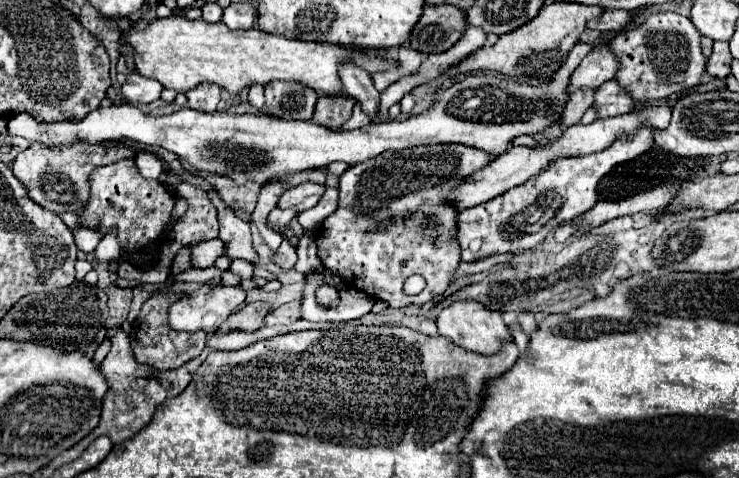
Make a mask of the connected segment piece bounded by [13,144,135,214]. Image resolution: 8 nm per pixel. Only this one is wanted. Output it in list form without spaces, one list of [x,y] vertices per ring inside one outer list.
[[[31,144],[13,162],[13,172],[27,186],[29,196],[45,210],[51,210],[55,214],[63,214],[63,212],[75,214],[77,210],[85,208],[85,202],[89,202],[91,170],[125,158],[135,158],[135,152],[125,146],[75,144],[75,146],[61,146],[61,148],[45,148],[41,144]]]

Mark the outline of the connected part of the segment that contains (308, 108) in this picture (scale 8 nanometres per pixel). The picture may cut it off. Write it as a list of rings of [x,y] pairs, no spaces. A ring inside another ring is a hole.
[[[267,82],[265,110],[275,118],[311,120],[319,94],[299,82]]]

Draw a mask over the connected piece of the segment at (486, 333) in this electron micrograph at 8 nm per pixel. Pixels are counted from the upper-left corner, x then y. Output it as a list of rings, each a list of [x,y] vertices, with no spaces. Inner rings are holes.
[[[467,298],[465,302],[453,302],[445,310],[441,310],[441,314],[437,316],[437,328],[441,336],[477,354],[495,354],[505,340],[511,340],[511,332],[505,326],[501,314],[491,312],[487,306],[481,306],[481,302],[473,302],[471,298]]]

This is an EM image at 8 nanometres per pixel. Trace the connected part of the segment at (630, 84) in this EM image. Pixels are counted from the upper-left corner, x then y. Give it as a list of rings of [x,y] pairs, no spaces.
[[[675,12],[651,14],[647,22],[617,34],[609,48],[621,62],[617,80],[631,94],[633,102],[643,104],[647,100],[667,98],[669,92],[681,92],[697,86],[705,74],[705,56],[699,46],[701,34],[693,22]]]

